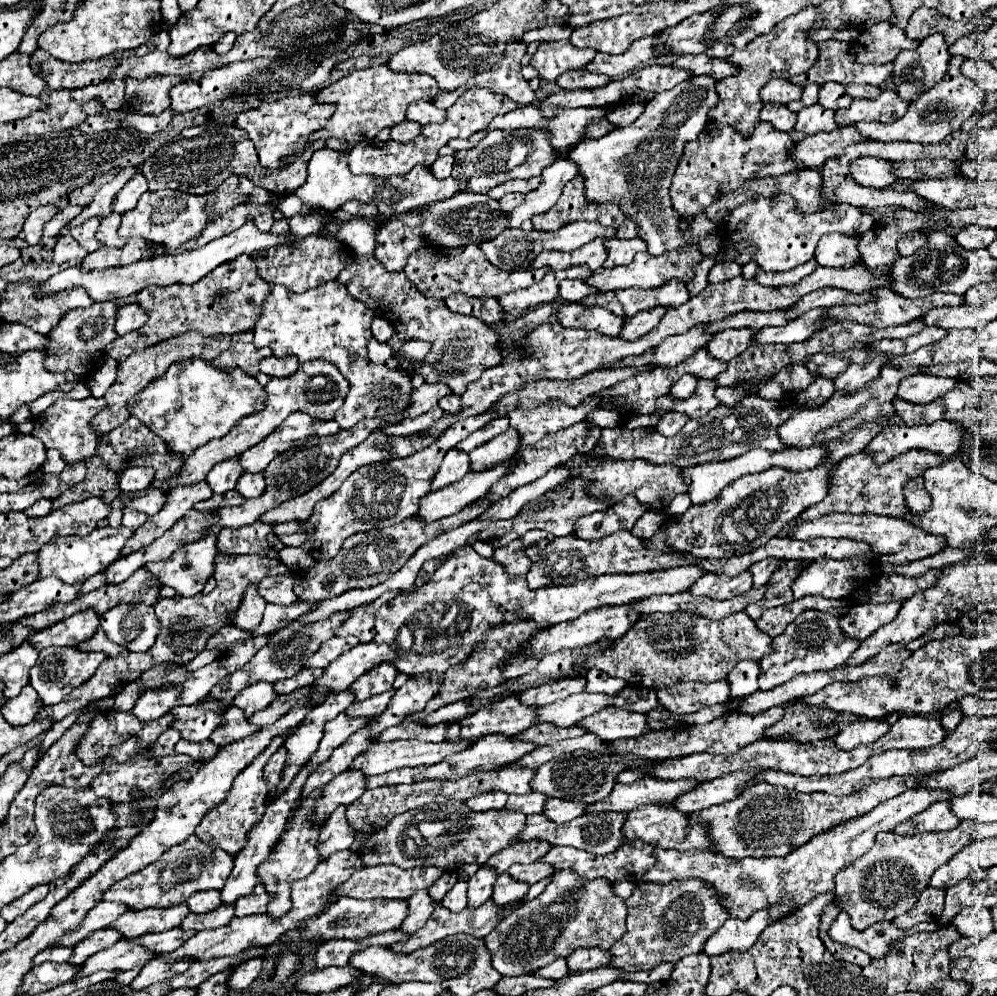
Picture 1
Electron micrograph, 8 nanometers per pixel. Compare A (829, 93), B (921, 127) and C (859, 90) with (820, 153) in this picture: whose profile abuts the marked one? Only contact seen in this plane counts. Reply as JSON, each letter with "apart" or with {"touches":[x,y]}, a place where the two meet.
{"A":"apart","B":{"touches":[858,132]},"C":"apart"}

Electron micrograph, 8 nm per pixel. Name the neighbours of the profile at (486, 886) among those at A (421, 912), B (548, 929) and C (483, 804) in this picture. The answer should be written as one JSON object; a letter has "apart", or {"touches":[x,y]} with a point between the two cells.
{"A":"apart","B":"apart","C":"apart"}

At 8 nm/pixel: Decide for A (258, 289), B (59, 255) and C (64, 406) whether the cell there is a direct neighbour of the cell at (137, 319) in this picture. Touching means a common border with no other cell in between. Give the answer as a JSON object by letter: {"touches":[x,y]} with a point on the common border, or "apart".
{"A":{"touches":[142,325]},"B":"apart","C":"apart"}

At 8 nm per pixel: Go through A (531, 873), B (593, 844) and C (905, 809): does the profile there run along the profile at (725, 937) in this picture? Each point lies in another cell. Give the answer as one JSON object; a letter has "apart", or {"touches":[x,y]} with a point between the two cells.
{"A":"apart","B":"apart","C":{"touches":[754,913]}}

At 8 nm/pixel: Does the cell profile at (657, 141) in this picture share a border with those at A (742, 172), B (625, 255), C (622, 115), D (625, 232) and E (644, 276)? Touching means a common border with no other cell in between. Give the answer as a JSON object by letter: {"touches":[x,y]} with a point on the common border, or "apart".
{"A":{"touches":[676,167]},"B":{"touches":[646,243]},"C":{"touches":[635,120]},"D":{"touches":[637,223]},"E":{"touches":[678,247]}}

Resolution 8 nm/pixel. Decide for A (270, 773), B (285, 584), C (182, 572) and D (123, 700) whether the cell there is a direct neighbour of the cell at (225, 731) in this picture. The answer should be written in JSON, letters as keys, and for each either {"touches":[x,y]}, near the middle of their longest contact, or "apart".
{"A":"apart","B":"apart","C":"apart","D":"apart"}

